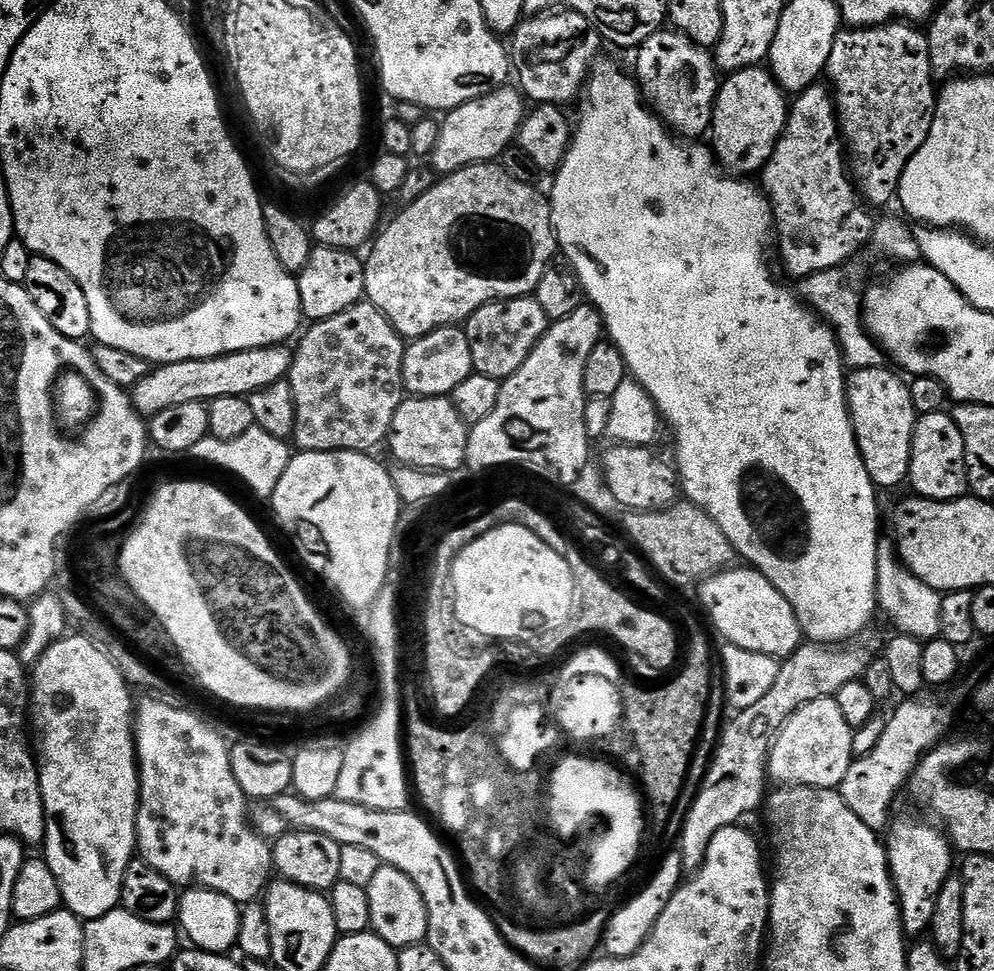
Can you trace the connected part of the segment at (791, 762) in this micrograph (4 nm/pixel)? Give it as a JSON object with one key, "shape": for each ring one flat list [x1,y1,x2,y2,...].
{"shape":[[827,696,806,702,784,720,770,745,770,776,780,786,839,789,853,762,851,742,854,730,835,698]]}

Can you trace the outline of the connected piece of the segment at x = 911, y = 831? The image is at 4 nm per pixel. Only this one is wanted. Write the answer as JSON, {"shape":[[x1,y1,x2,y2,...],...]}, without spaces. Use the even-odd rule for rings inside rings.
{"shape":[[898,820,886,832,888,869,892,885,896,888,896,901,900,903,900,922,905,933,912,937,919,932,927,933,932,927,938,890,942,890,942,882,946,882,946,878,954,872,954,852,947,835,939,827,931,828,920,820]]}

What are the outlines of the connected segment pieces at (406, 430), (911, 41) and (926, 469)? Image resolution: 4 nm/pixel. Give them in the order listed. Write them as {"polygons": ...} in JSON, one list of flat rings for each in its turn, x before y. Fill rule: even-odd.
{"polygons":[[[414,396,406,398,390,422,386,448,392,451,397,465,418,468,423,472,456,474,465,467,468,458,470,425,458,414,451,399,446,396]],[[889,22,873,28,848,26,836,35,834,50,830,50,826,80,834,93,842,139,854,161,855,183,863,199,873,209,897,199,902,170,906,170,906,162,914,158,918,146,926,142,926,134,930,134,936,113,938,88,932,85,934,73,930,62,930,46,927,35,916,28,919,27,908,22]],[[947,412,926,414,917,419,912,435,912,457,908,467,908,480,917,497,925,500,959,500,961,496,969,495,968,475,966,474,966,442,962,442,962,430]]]}

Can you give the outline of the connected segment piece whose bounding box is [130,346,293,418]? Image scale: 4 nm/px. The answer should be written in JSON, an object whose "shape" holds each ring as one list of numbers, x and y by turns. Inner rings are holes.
{"shape":[[284,346,255,348,205,360,161,364,148,371,146,378,142,378,142,382,131,389,132,404,141,416,151,418,162,414,162,410,170,410,170,406,182,406,182,402,207,402,214,398,231,396,249,397,287,377,293,353,286,349]]}

